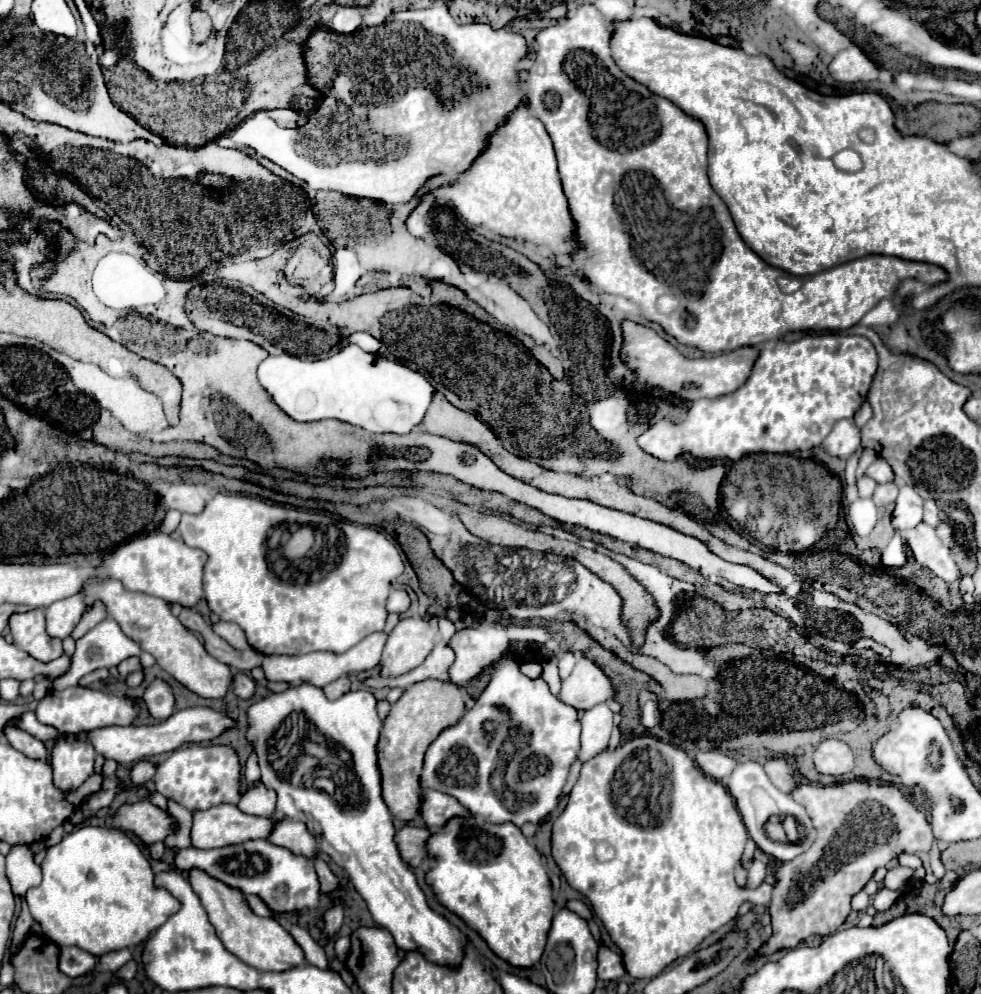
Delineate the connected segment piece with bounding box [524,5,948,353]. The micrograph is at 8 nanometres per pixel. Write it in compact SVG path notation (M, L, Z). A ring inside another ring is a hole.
M582 5L580 9L576 9L576 13L570 13L566 19L560 19L554 27L542 29L536 35L536 55L538 55L538 65L546 65L546 73L536 73L532 71L530 79L524 85L524 93L528 97L528 105L530 109L534 109L536 117L544 123L548 135L552 137L554 151L556 151L556 159L558 170L560 170L560 179L562 179L562 187L564 193L568 197L570 203L570 211L574 215L574 221L578 225L578 239L582 243L582 249L572 255L572 263L574 269L584 271L592 285L596 285L598 289L610 293L610 295L620 295L626 297L634 303L638 303L638 307L642 309L642 315L646 321L654 321L660 323L668 335L676 337L680 343L696 347L700 351L708 351L708 353L726 353L726 351L734 351L736 347L742 345L760 345L764 341L770 339L778 339L780 335L788 333L788 331L804 331L804 329L812 329L812 331L846 331L850 327L854 327L856 323L860 323L860 319L874 309L880 301L884 299L892 299L898 285L908 279L920 279L928 285L940 285L944 281L948 281L948 273L942 267L930 265L930 263L914 263L914 261L906 261L906 259L898 259L898 257L888 257L888 255L866 255L842 265L836 265L832 269L826 269L822 273L816 275L806 275L802 277L802 287L796 293L782 293L776 279L780 275L784 275L782 269L778 267L770 267L766 265L748 245L744 245L742 237L738 235L734 221L730 217L730 211L726 207L726 203L714 193L710 181L708 181L708 133L706 127L700 119L684 113L678 105L674 105L672 101L658 97L654 93L650 93L648 87L644 87L642 83L630 79L626 73L620 71L620 67L614 63L612 53L610 53L610 41L612 41L612 27L610 27L610 19L606 19L594 5ZM638 189L646 189L646 195L638 195ZM620 205L626 205L626 213L620 211ZM712 223L720 233L720 245L722 251L720 253L712 253Z

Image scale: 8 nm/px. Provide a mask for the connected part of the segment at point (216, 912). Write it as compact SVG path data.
M192 867L188 871L188 881L192 889L202 899L204 909L208 911L210 923L216 929L216 935L224 943L224 947L234 953L240 961L246 965L258 969L258 971L286 971L290 967L304 963L304 953L292 939L292 935L276 921L276 919L262 919L258 917L244 899L242 891L236 891L236 887L228 887L226 883L220 883L218 879L212 879L206 871L200 871L198 867Z

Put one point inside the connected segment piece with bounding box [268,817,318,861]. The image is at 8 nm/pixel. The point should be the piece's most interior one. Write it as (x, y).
(291, 835)

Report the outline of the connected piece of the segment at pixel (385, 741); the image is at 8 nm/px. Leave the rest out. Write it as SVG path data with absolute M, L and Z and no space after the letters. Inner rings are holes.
M426 679L408 687L398 703L392 705L390 717L384 721L384 729L378 741L378 765L382 771L382 797L390 813L400 821L414 821L420 817L422 783L420 771L424 765L424 751L440 735L440 731L456 725L466 713L466 689L438 679Z

